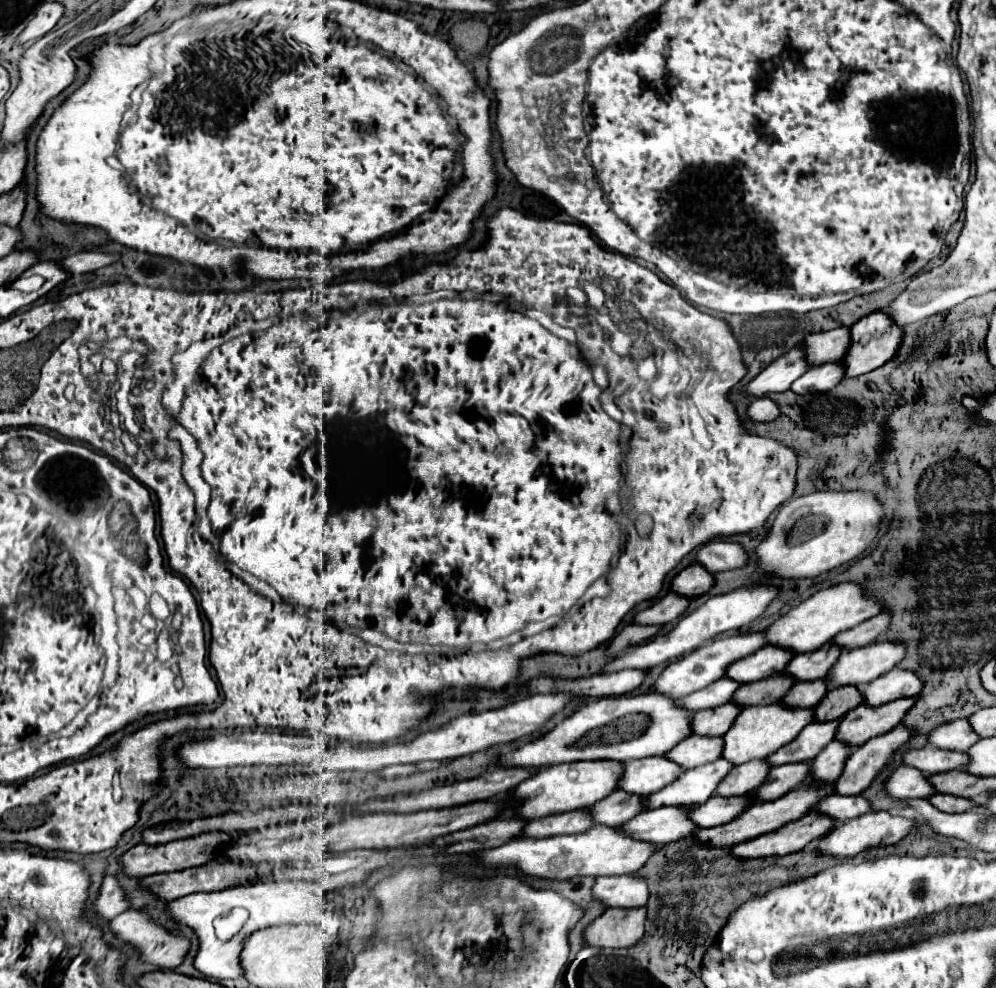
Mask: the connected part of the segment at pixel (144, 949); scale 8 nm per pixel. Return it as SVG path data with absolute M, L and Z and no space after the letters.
M129 909L121 915L117 915L109 927L113 929L113 933L117 935L117 939L123 939L127 943L131 943L133 947L137 947L141 951L141 959L153 965L159 965L163 969L177 969L191 947L191 941L187 937L183 937L181 933L171 933L169 929L165 929L163 925L159 925L149 913L141 911L141 909Z

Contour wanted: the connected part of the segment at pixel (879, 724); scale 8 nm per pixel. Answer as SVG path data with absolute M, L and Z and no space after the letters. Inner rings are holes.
M903 697L879 707L871 707L863 703L843 717L835 739L845 741L851 747L863 745L865 741L897 727L901 719L907 715L909 707L913 707L915 703L917 703L917 697Z

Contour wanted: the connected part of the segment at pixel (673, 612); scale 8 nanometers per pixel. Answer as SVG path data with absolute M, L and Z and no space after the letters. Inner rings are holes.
M671 591L663 599L655 601L651 607L637 613L635 623L639 623L639 625L665 625L669 621L679 619L687 611L691 601L693 601L693 597L679 595L679 593Z

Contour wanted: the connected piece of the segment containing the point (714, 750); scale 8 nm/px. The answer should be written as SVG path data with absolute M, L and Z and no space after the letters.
M691 735L673 751L669 751L665 757L679 763L683 769L693 769L705 763L713 763L715 759L723 757L723 735L717 737L705 737L705 735Z

